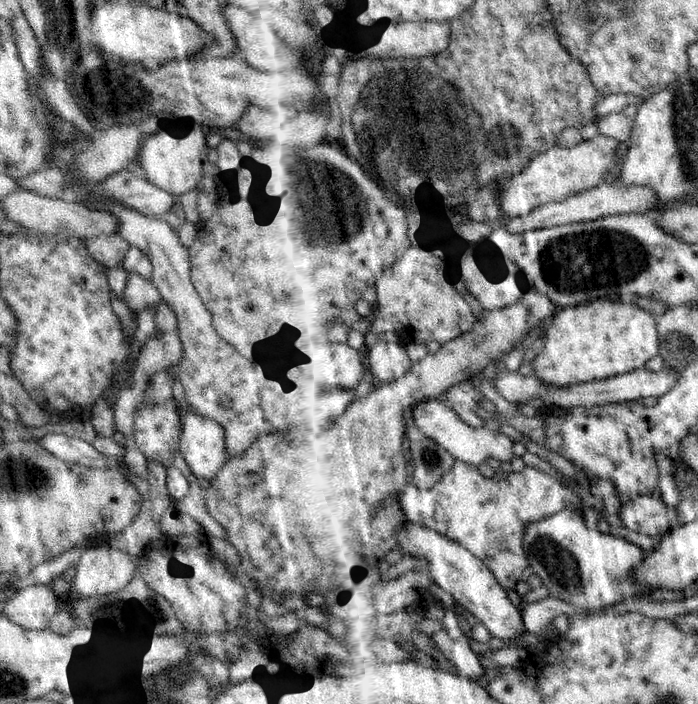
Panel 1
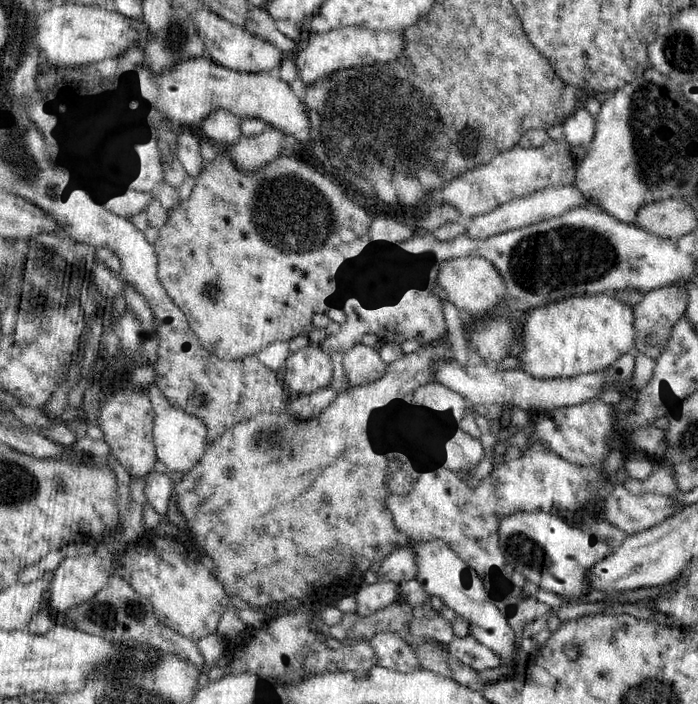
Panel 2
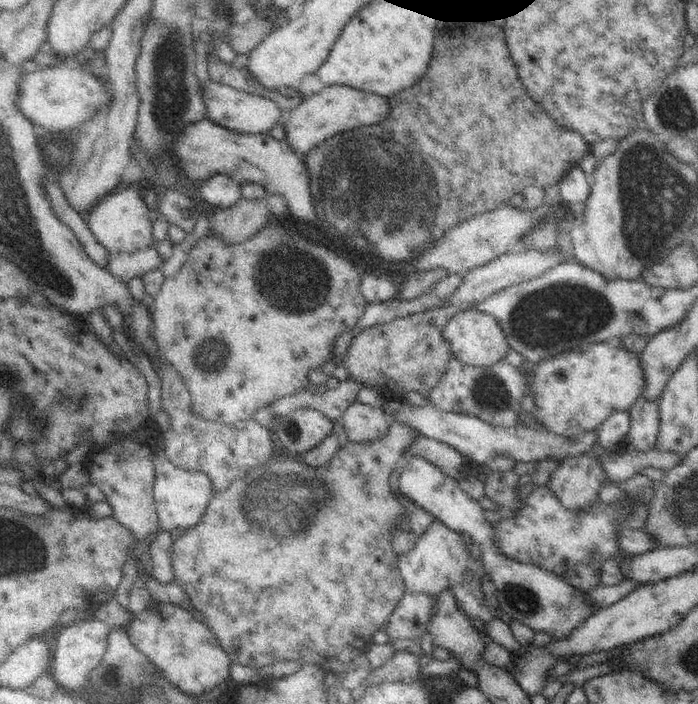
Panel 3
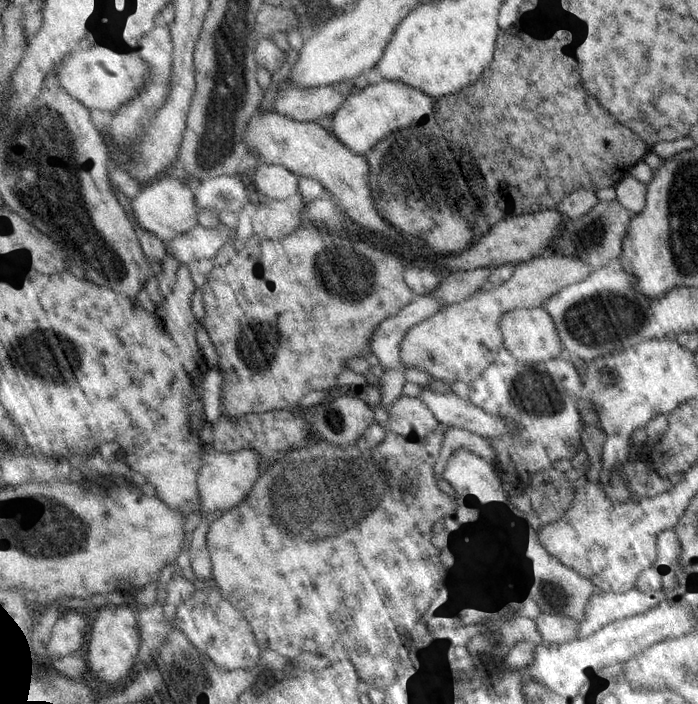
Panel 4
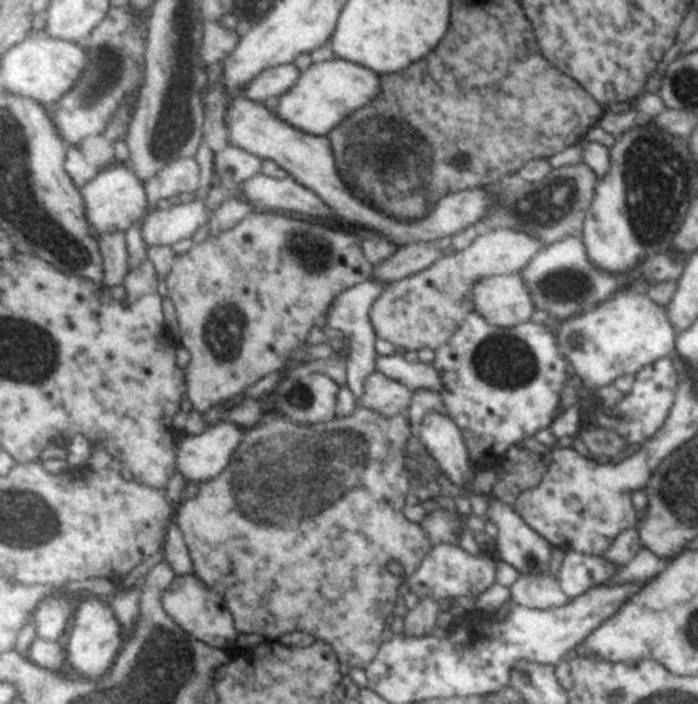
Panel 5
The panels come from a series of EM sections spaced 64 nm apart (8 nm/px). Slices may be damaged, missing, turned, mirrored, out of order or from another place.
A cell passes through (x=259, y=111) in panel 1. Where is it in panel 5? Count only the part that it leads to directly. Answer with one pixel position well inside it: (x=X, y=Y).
(x=236, y=166)

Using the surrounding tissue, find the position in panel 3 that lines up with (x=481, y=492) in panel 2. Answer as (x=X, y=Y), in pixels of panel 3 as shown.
(x=483, y=549)

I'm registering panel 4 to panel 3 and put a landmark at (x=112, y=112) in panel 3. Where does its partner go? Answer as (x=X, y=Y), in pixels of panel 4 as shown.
(x=170, y=96)

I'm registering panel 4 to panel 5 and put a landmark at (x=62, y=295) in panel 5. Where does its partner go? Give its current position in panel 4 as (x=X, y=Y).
(x=97, y=306)

